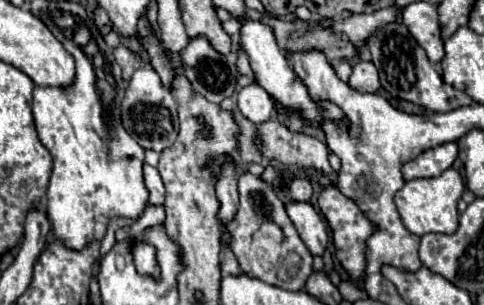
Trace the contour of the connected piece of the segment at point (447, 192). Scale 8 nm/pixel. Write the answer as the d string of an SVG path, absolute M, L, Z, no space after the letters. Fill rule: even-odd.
M448 168L444 174L440 174L436 178L408 180L404 184L404 188L396 194L394 202L396 202L396 208L400 212L404 226L410 232L414 232L418 236L424 236L428 232L454 234L458 230L458 208L456 206L458 206L462 192L464 192L462 176L454 168Z

